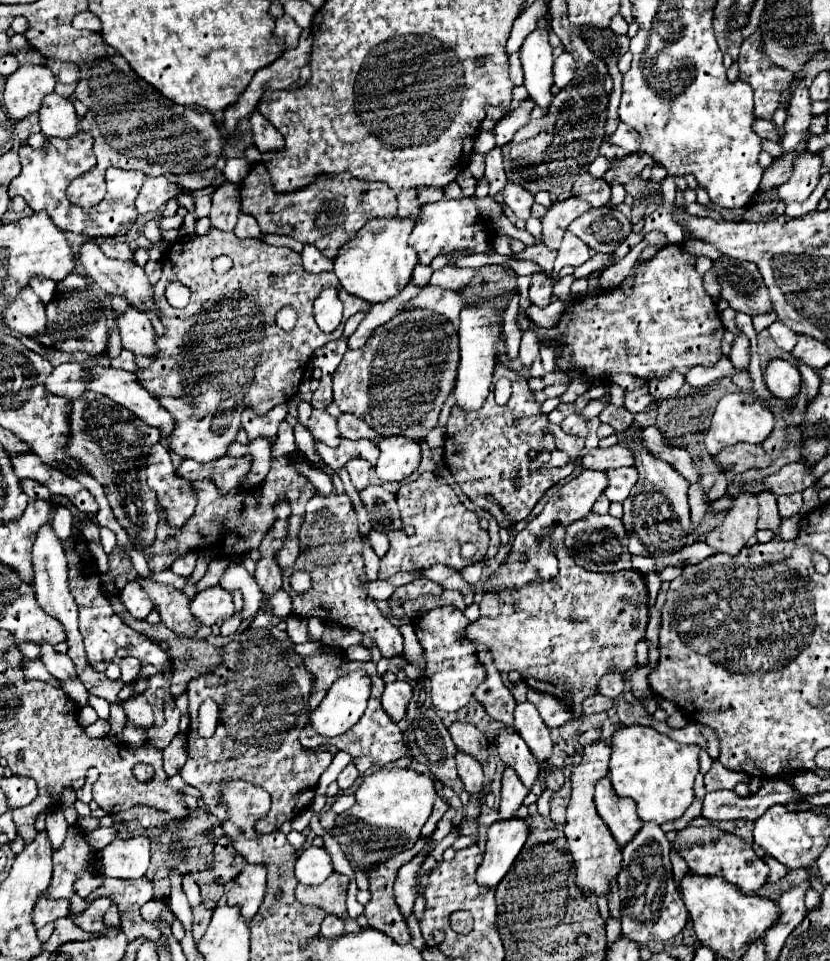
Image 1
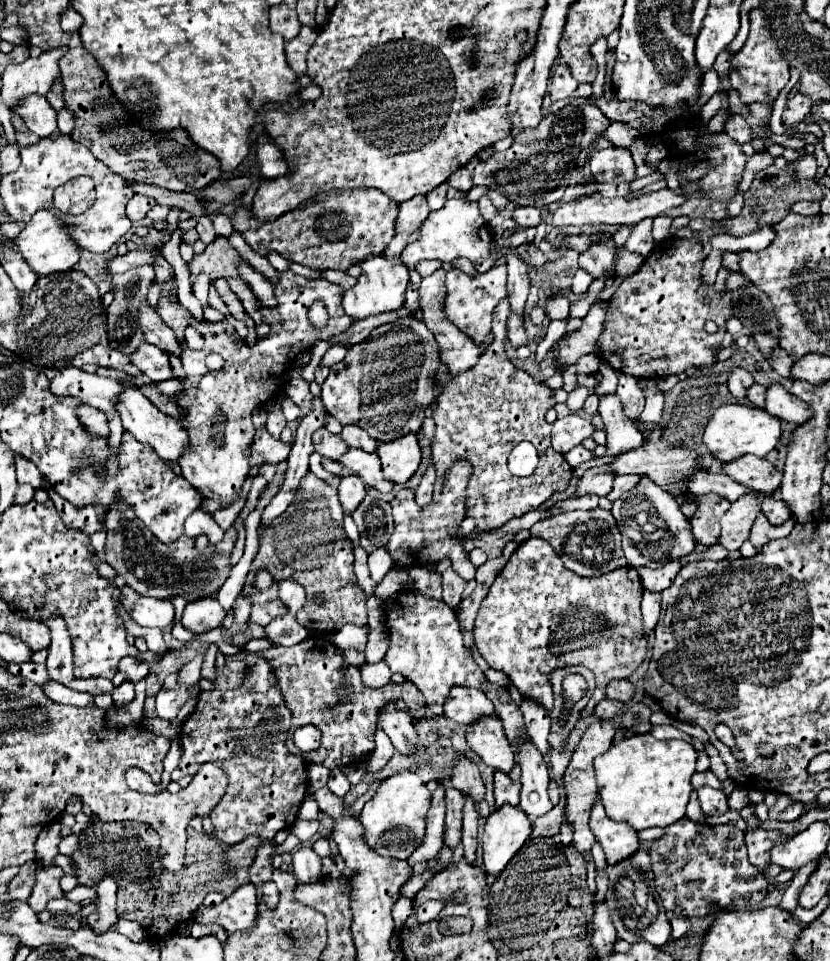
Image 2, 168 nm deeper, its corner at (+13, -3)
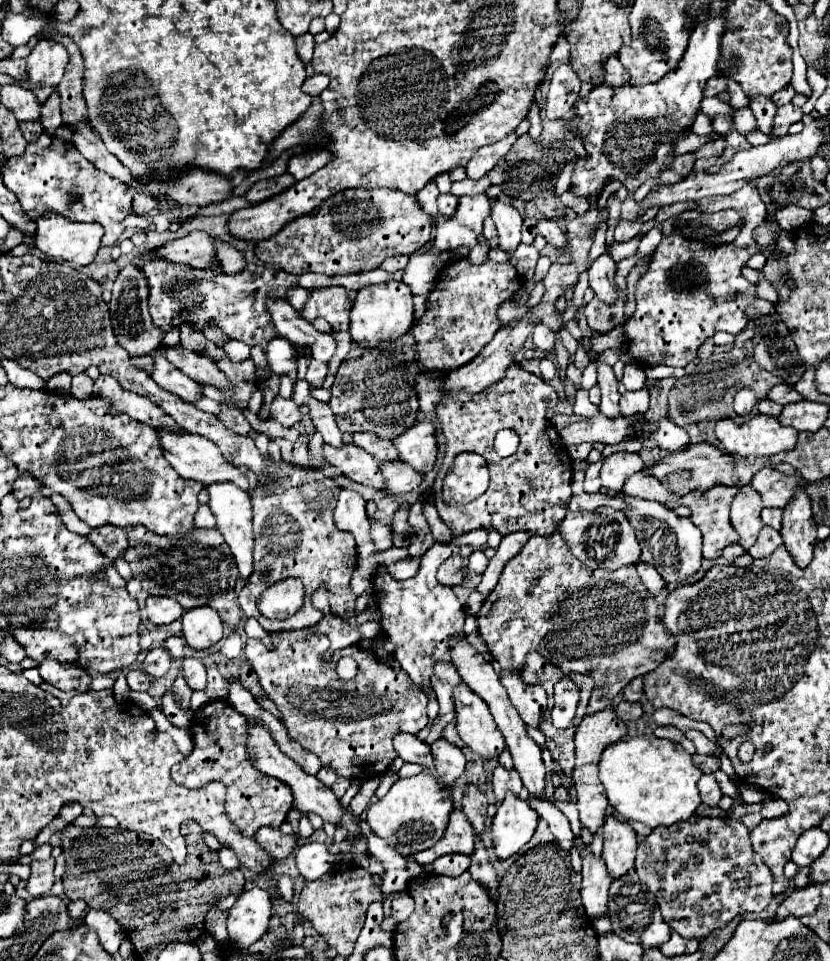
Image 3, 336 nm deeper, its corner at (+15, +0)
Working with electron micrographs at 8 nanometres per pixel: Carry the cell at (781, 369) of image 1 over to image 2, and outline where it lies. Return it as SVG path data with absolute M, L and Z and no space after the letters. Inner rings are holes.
M773 384L767 388L767 406L765 410L785 422L791 422L795 426L801 426L803 422L809 422L813 418L813 410L805 404L799 402L793 394L789 394L783 386Z

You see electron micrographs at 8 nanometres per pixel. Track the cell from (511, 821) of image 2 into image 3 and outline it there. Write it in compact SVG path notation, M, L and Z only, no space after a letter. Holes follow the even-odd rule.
M505 795L491 823L491 849L495 851L495 855L501 861L513 857L533 837L537 819L537 813L523 799Z

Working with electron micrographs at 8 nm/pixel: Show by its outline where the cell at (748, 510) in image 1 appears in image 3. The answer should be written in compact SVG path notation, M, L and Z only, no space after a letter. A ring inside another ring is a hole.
M749 485L741 487L731 503L731 525L737 531L743 549L749 549L755 543L757 531L763 527L759 519L761 509L763 509L761 497Z

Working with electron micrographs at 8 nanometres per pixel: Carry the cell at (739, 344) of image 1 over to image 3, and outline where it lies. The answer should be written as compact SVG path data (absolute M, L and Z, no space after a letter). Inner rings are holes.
M741 387L735 393L735 401L733 401L733 409L739 415L747 415L753 411L753 407L757 405L757 397L755 391L751 387Z

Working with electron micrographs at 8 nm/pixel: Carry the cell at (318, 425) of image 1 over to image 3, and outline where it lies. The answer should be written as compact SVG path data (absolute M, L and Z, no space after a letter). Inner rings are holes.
M325 443L323 457L327 463L337 467L349 479L363 483L363 485L369 485L373 489L383 487L381 473L377 471L377 459L373 459L361 447L349 445L349 443L343 443L341 447L333 447L333 445Z

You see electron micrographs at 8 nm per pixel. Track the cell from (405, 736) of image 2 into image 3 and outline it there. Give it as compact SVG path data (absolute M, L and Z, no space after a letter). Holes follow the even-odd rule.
M397 733L393 737L393 747L397 751L397 755L405 761L405 763L419 763L427 769L435 769L435 761L433 761L433 753L431 747L425 745L423 741L419 741L417 735L411 733Z

